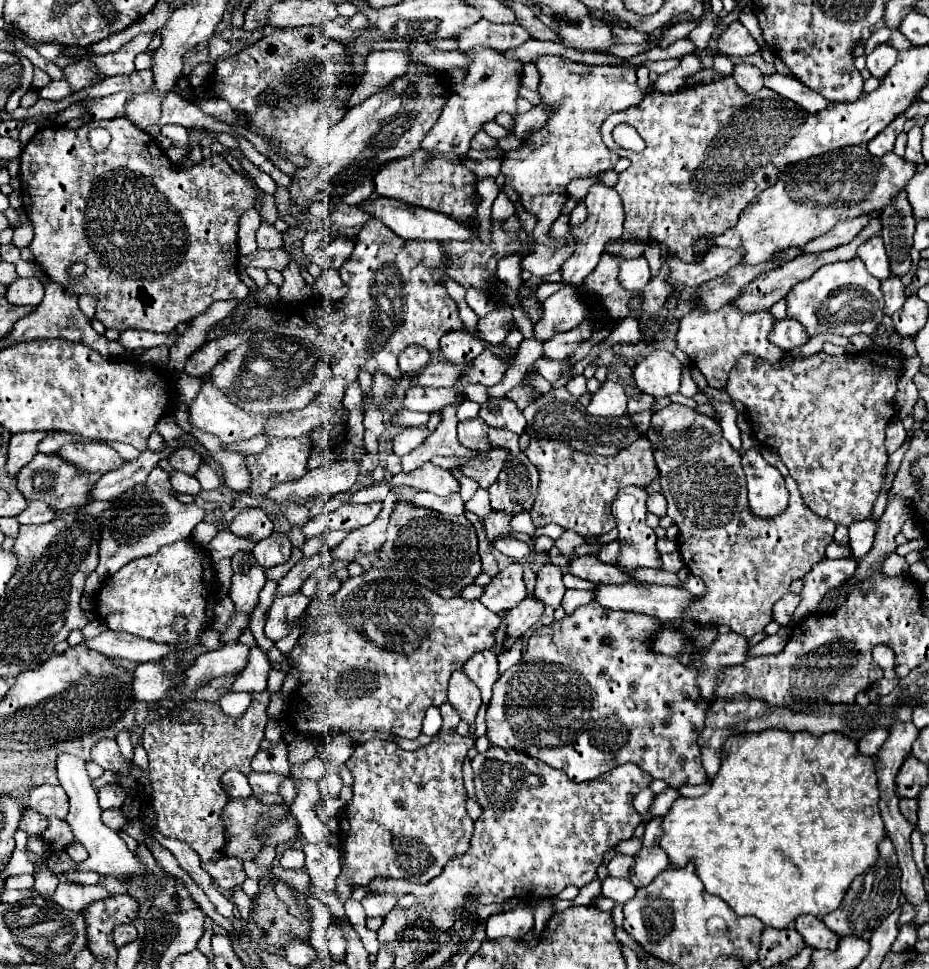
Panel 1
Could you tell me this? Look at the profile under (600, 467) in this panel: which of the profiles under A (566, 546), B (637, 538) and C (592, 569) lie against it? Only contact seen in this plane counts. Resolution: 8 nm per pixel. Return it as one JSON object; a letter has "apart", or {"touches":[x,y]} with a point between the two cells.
{"A":{"touches":[577,533]},"B":{"touches":[615,498]},"C":"apart"}

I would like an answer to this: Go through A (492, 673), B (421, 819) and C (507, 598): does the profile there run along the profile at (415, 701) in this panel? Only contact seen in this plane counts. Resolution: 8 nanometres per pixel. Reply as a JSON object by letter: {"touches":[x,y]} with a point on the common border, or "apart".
{"A":{"touches":[473,654]},"B":{"touches":[375,738]},"C":{"touches":[487,607]}}

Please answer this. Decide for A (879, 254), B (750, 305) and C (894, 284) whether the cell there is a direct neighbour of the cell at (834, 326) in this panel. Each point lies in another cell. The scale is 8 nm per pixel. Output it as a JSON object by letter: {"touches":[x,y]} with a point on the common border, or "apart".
{"A":{"touches":[867,270]},"B":{"touches":[817,270]},"C":{"touches":[883,297]}}

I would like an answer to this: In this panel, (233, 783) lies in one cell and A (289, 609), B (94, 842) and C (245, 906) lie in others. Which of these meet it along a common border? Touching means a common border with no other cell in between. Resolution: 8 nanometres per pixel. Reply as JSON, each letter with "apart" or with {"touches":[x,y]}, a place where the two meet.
{"A":"apart","B":"apart","C":"apart"}

